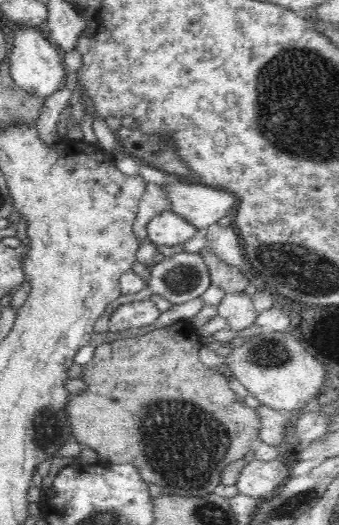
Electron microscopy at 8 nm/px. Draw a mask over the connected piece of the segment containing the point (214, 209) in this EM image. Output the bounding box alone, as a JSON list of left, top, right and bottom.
[162,183,237,229]

